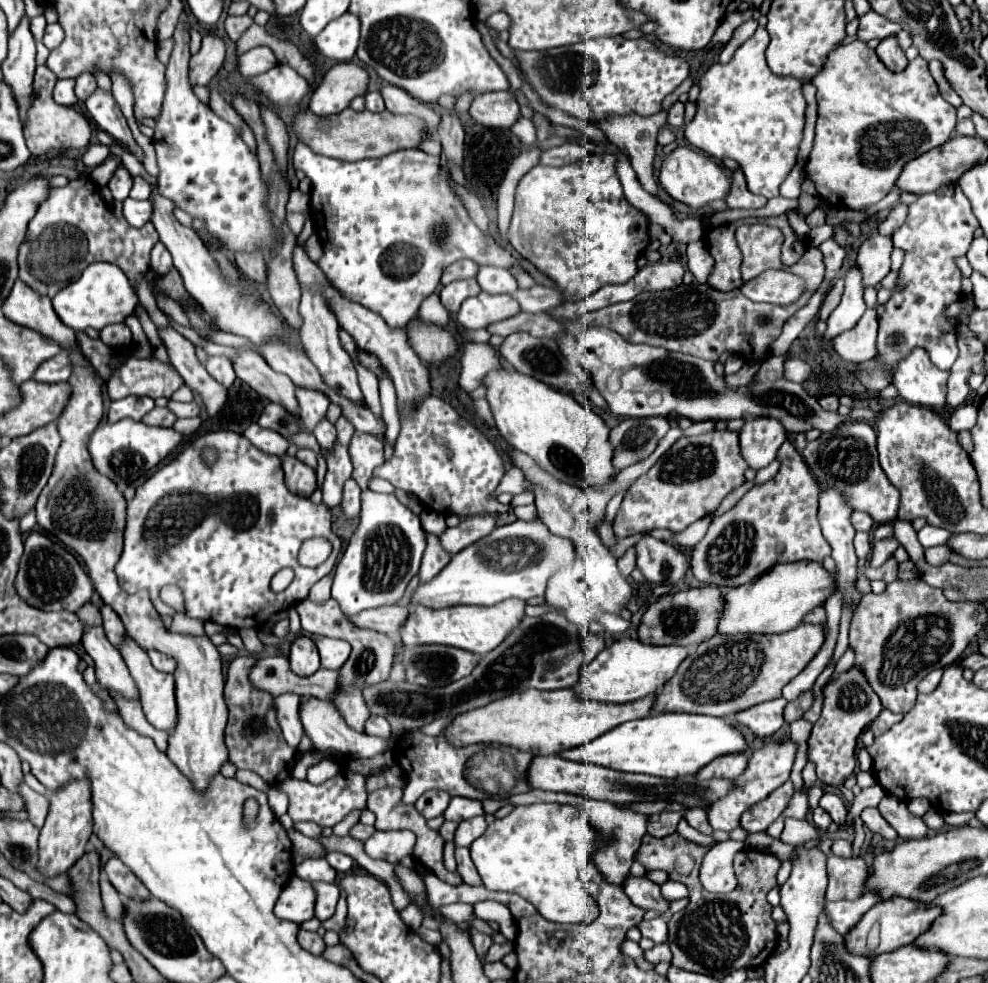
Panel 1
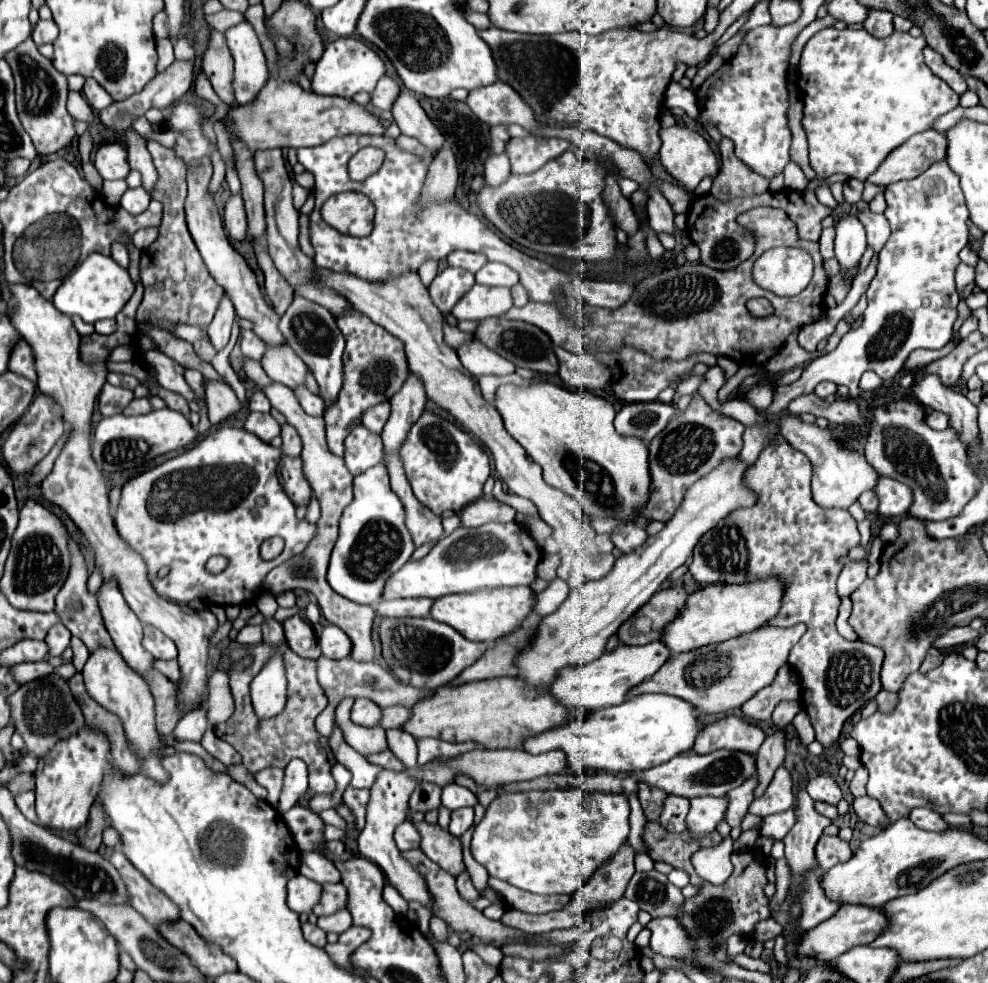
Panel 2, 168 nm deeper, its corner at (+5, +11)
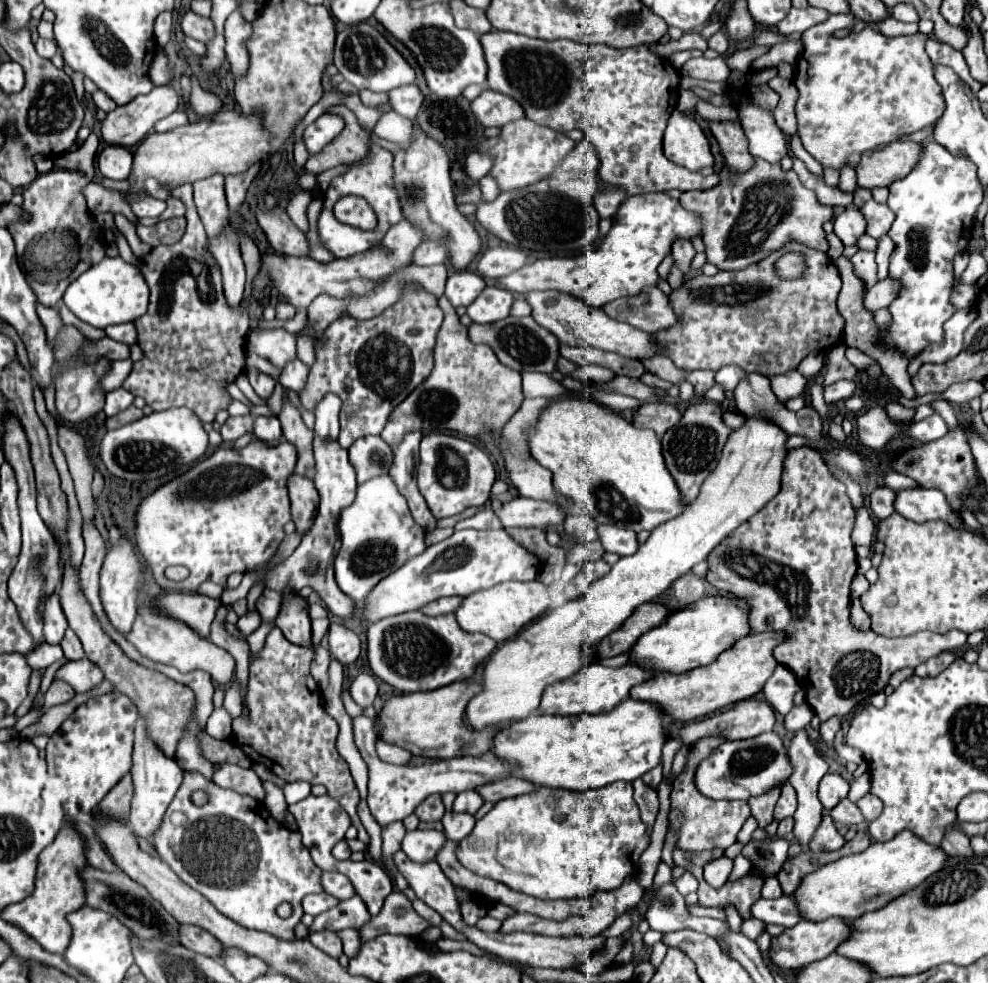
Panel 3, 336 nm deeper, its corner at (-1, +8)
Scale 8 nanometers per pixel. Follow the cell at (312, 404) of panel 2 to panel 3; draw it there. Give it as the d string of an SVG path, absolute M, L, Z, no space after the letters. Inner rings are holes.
M293 359L287 363L287 367L283 369L279 381L283 387L289 387L293 391L301 391L305 387L307 381L307 373L309 373L309 365L305 365L301 359Z

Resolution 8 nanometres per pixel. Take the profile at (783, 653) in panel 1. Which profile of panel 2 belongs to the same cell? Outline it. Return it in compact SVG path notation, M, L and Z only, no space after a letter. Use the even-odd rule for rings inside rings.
M795 624L791 628L765 626L725 642L707 644L691 652L675 654L659 668L659 672L655 672L655 676L637 684L637 688L631 690L631 696L655 692L671 694L691 702L703 714L735 710L745 700L749 700L753 694L757 694L761 688L765 688L775 680L777 672L789 664L787 662L789 650L801 640L805 632L807 632L805 624Z

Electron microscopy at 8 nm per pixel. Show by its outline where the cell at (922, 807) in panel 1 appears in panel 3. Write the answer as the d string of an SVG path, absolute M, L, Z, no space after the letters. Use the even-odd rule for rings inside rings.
M903 831L887 843L871 843L861 853L817 867L817 871L801 879L793 899L799 907L799 913L807 921L825 921L827 917L839 917L845 921L859 919L859 915L877 911L895 899L895 895L923 883L923 879L939 871L947 859L949 857L945 851L919 841L909 831Z

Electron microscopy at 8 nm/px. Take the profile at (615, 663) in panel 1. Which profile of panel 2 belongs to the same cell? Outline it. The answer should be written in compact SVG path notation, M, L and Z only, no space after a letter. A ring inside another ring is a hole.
M651 642L645 646L625 646L619 644L611 652L603 652L597 660L587 662L583 666L575 668L561 668L557 672L555 682L551 684L551 694L565 706L577 708L581 712L591 712L591 710L601 710L607 706L617 706L625 702L627 692L653 676L665 660L671 656L669 648L663 642Z

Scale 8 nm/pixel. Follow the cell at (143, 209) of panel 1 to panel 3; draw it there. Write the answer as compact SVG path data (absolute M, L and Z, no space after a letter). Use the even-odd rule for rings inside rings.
M147 197L143 201L137 201L131 205L133 213L141 219L141 217L159 217L165 211L165 201L155 199L155 197Z

